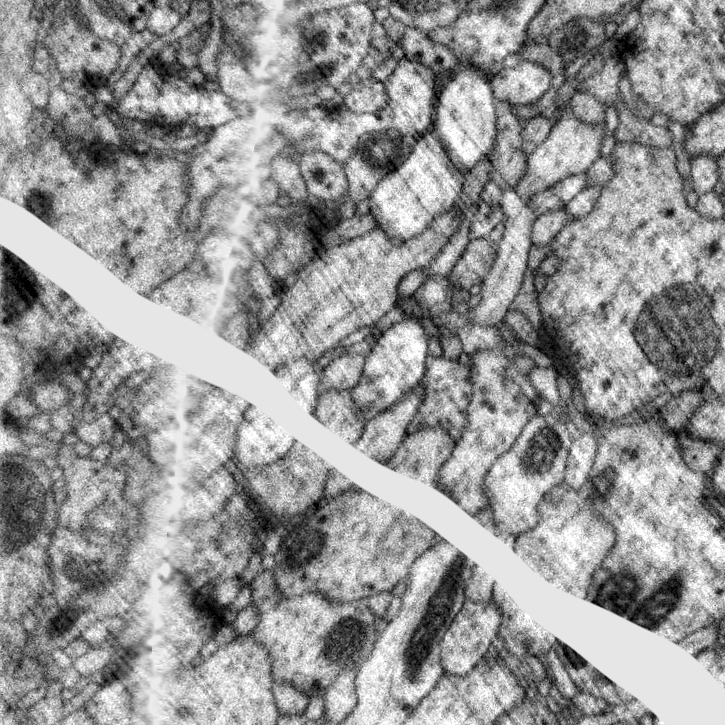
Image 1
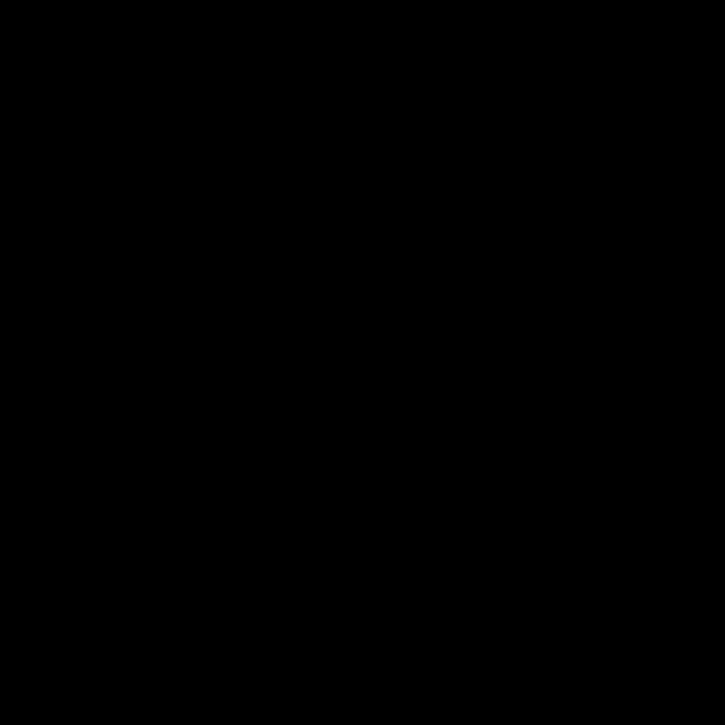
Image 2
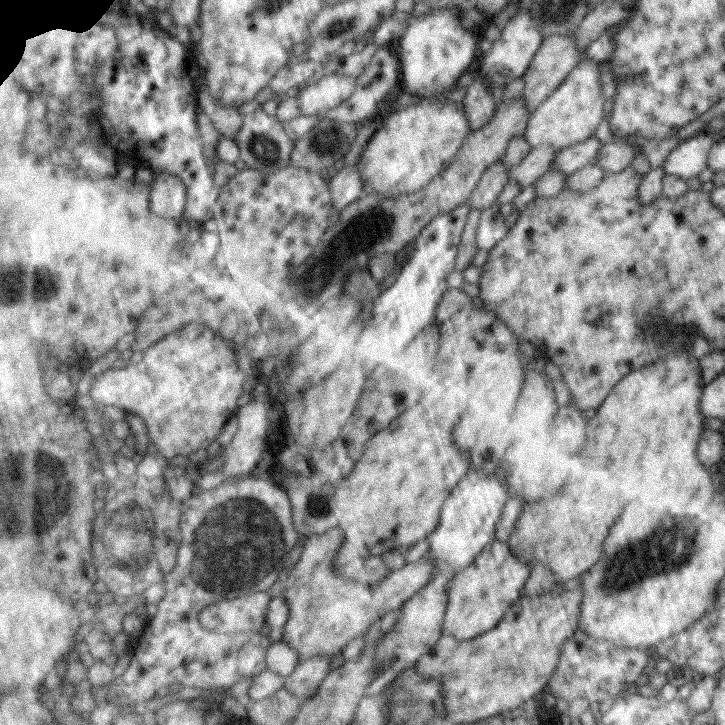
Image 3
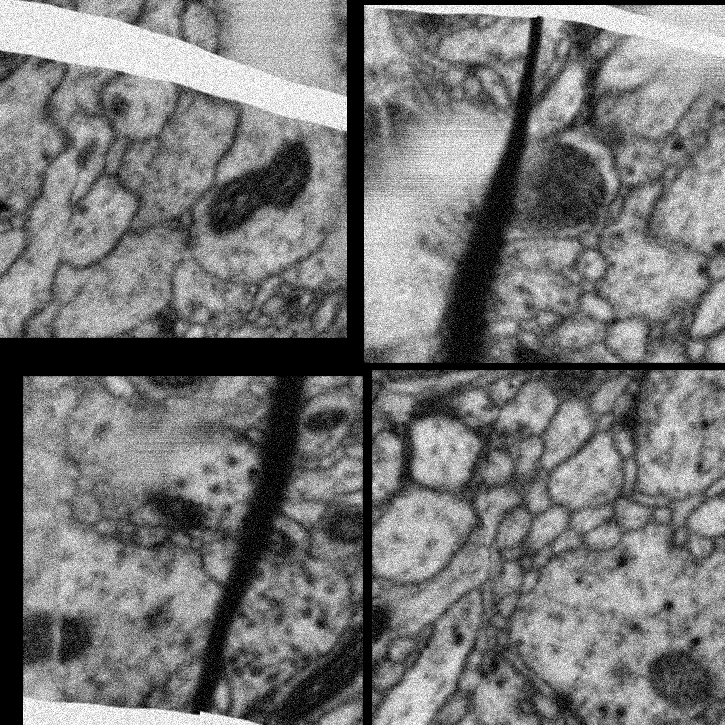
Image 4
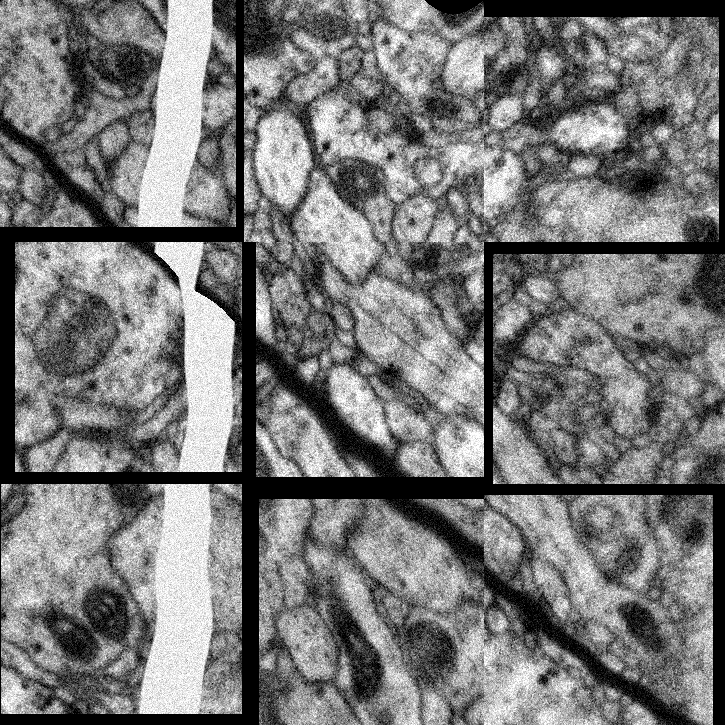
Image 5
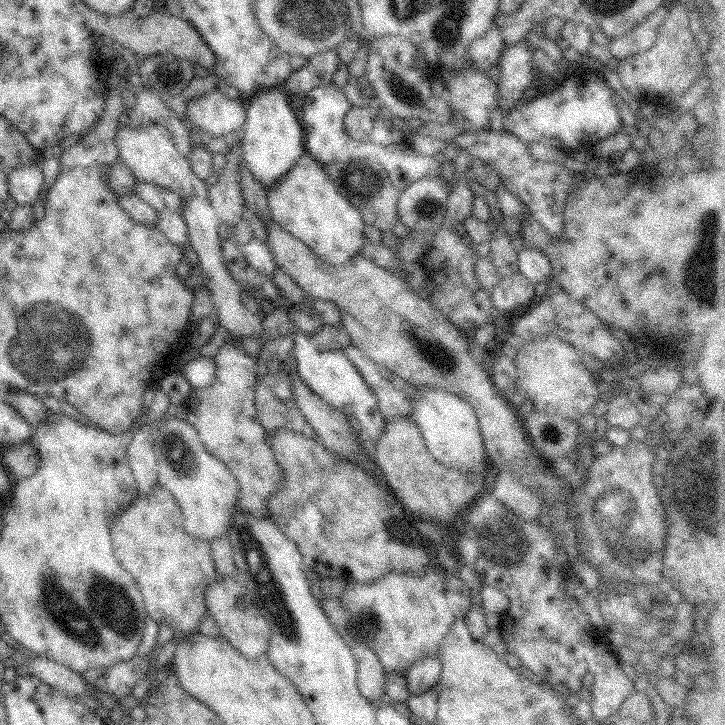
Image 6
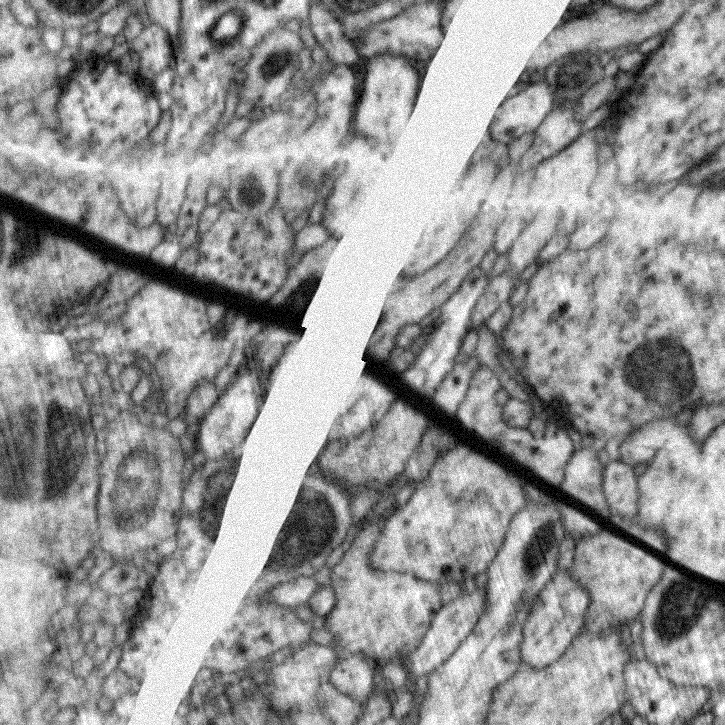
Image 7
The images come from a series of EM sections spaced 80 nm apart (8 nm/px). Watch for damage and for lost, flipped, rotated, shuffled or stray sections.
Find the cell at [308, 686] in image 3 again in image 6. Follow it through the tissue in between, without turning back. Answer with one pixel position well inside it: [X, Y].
[420, 677]

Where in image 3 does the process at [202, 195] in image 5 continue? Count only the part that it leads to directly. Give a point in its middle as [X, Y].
[573, 112]

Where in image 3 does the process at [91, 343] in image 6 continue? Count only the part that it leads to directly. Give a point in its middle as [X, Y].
[601, 284]

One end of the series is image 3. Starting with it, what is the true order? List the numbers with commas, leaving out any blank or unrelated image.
3, 4, 7, 6, 1, 5

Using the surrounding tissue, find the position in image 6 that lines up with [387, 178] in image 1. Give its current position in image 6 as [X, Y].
[351, 209]

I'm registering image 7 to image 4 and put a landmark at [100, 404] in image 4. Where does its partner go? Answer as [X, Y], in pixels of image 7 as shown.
[5, 31]

